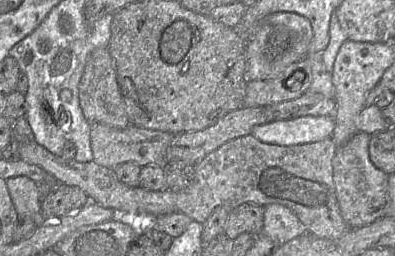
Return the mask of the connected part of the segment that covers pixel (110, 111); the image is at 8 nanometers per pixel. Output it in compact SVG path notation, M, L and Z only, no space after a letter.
M97 48L89 54L78 89L80 107L89 123L99 123L118 129L130 125L117 82L115 64L108 48Z

